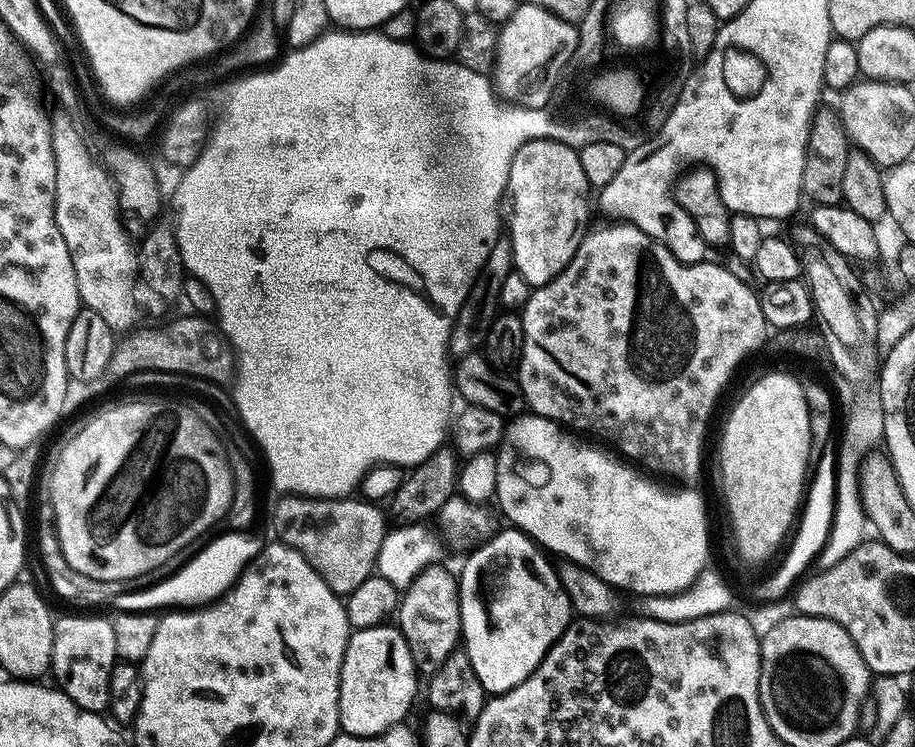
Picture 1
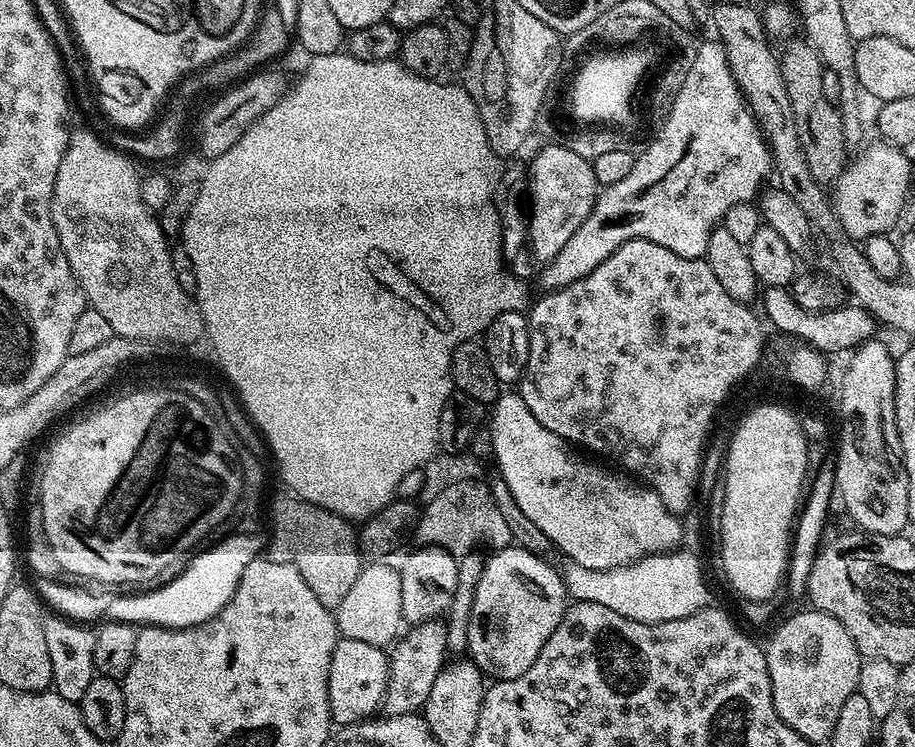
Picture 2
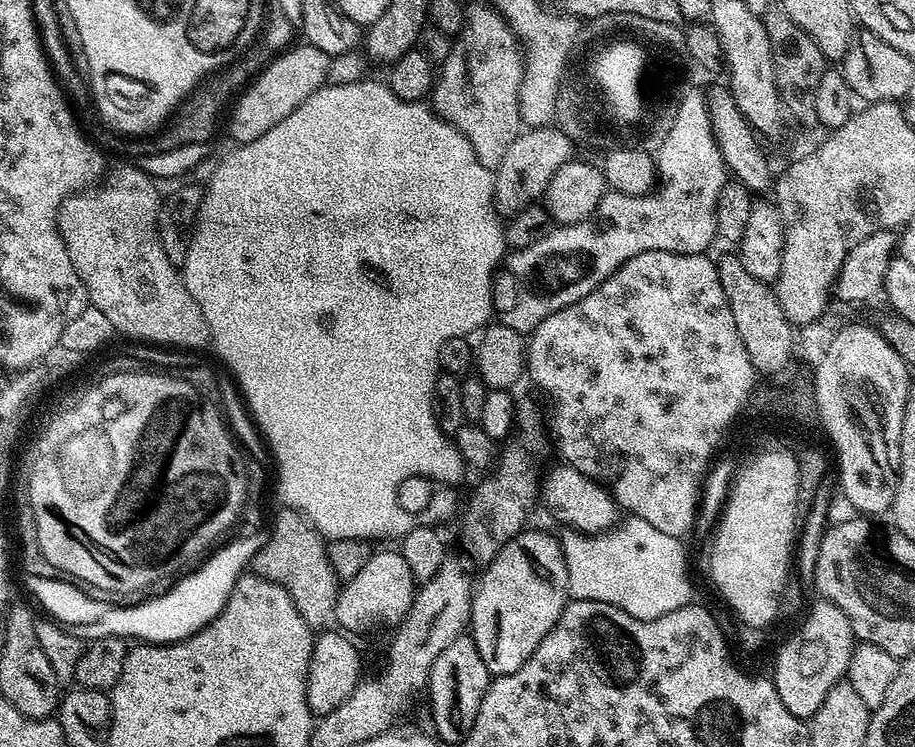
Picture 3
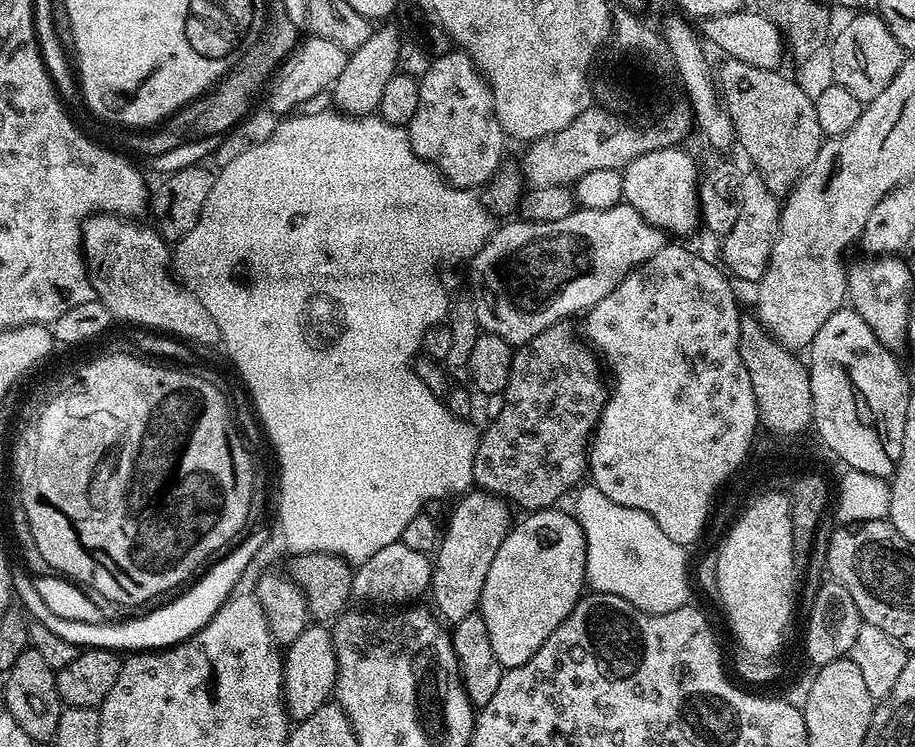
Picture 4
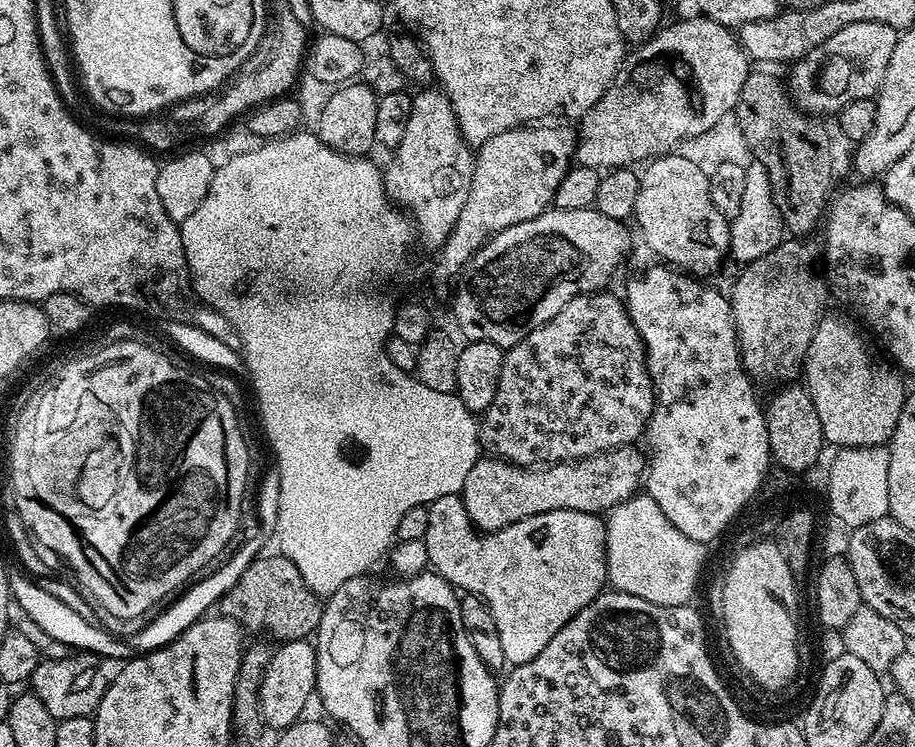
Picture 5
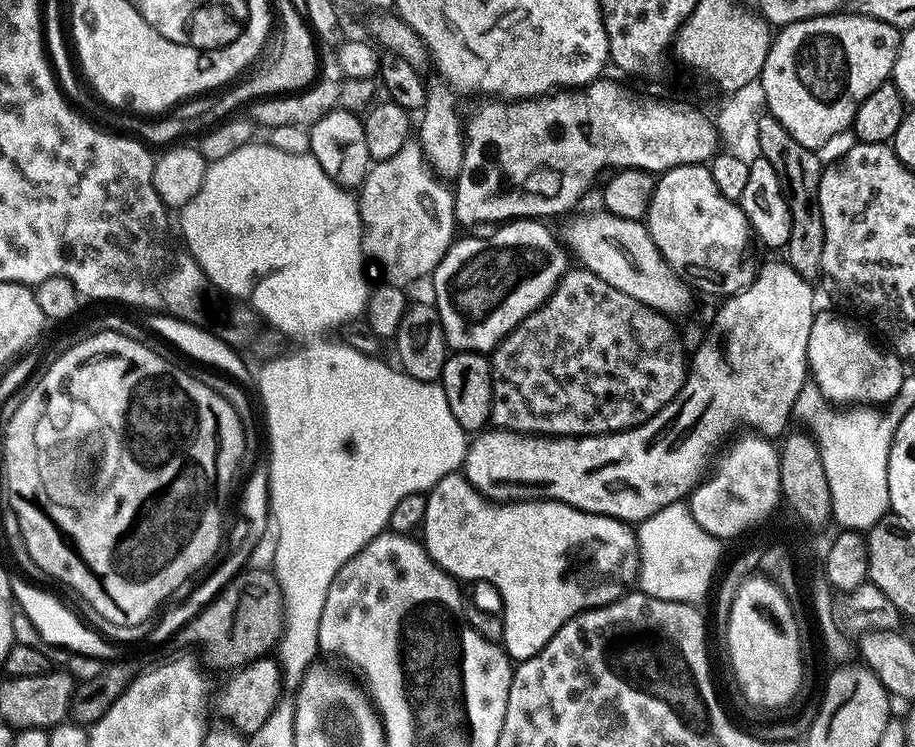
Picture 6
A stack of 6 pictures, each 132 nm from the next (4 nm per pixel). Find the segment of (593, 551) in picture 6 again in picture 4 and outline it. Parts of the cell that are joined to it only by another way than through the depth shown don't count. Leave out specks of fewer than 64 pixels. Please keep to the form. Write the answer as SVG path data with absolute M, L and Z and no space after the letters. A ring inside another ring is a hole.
M555 507L543 509L538 512L525 515L524 521L513 523L512 528L508 531L508 537L502 542L502 546L498 546L498 554L494 554L494 558L490 562L490 570L486 573L486 586L482 586L482 598L480 599L480 607L478 609L480 617L486 622L486 631L490 634L490 646L494 646L494 658L498 658L501 668L507 670L522 666L522 662L526 662L538 650L538 646L542 646L542 642L546 642L546 638L550 638L550 634L554 634L554 630L558 630L561 622L567 618L574 610L574 606L586 588L584 571L586 570L586 538L579 520L571 511L556 512Z

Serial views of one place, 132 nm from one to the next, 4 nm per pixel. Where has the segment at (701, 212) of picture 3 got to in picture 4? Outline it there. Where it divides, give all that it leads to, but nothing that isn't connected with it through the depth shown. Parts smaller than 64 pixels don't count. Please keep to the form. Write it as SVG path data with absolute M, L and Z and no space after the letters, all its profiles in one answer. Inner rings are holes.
M623 202L610 210L573 210L566 218L557 221L530 221L521 218L495 229L491 238L478 250L470 261L472 267L472 293L470 299L476 305L478 322L484 332L501 336L507 344L519 346L530 342L542 330L552 324L567 321L575 312L587 313L610 290L622 282L627 272L636 265L654 258L666 243L665 233L652 224L647 224L630 205Z

